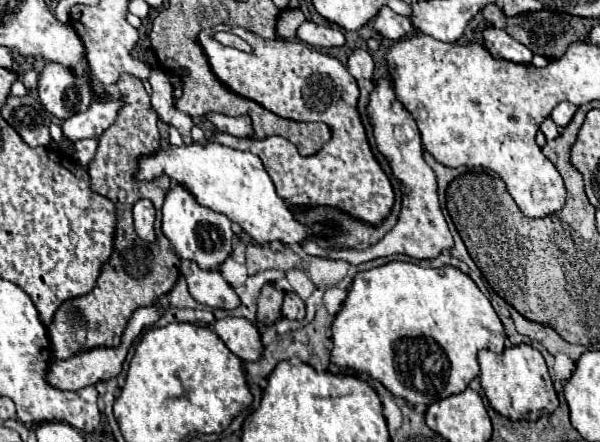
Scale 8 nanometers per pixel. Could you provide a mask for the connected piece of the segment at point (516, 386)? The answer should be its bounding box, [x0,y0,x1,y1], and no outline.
[479,345,559,421]

